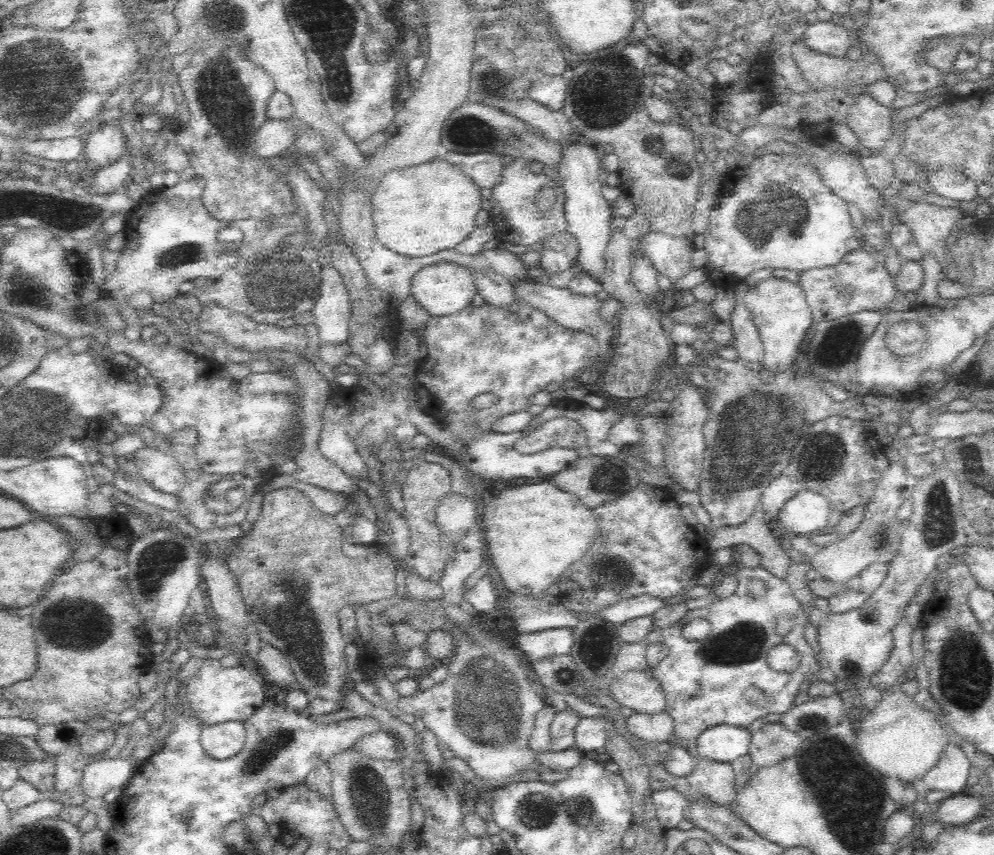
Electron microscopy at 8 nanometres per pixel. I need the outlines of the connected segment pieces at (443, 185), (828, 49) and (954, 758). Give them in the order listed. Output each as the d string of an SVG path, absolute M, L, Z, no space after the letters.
M442 156L436 157L428 164L424 162L402 170L393 170L392 174L386 174L381 178L380 184L371 194L376 239L386 248L412 258L454 249L475 229L474 221L481 209L482 199L480 187L477 187L464 171L442 159Z
M816 21L808 25L801 40L815 52L834 57L844 57L856 44L850 39L844 25L831 21Z
M950 742L944 755L921 779L928 791L942 790L958 794L966 788L968 773L973 766L963 743Z

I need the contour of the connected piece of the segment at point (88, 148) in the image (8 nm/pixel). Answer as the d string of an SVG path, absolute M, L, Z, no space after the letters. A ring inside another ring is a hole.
M106 123L104 128L93 129L87 136L88 138L84 137L82 154L90 172L115 163L127 152L127 138L122 134L120 126Z

